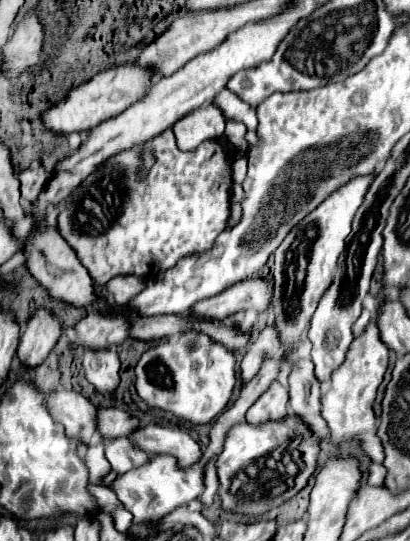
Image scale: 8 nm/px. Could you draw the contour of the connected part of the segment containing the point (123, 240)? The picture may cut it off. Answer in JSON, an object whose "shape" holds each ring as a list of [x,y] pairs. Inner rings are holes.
{"shape":[[[166,129],[164,133],[160,133],[158,137],[142,143],[142,145],[134,145],[132,149],[126,149],[110,159],[106,159],[98,169],[94,169],[82,183],[80,187],[76,187],[76,191],[70,195],[70,207],[60,211],[58,215],[58,233],[70,243],[70,247],[78,253],[78,259],[80,263],[88,269],[90,277],[94,279],[96,285],[104,287],[112,277],[118,277],[118,275],[136,275],[136,277],[150,277],[154,273],[160,273],[160,271],[166,271],[170,267],[176,265],[176,261],[180,257],[186,257],[190,253],[202,253],[206,249],[210,249],[210,245],[214,245],[214,239],[224,231],[226,227],[226,221],[228,221],[228,215],[230,215],[230,189],[232,189],[232,159],[230,159],[230,153],[222,147],[222,143],[202,143],[200,147],[196,147],[194,151],[186,153],[186,151],[180,151],[178,145],[176,145],[176,139],[174,139],[174,131],[172,129]],[[150,149],[150,153],[154,155],[154,165],[146,171],[146,173],[140,173],[140,165],[144,161],[144,151]]]}

